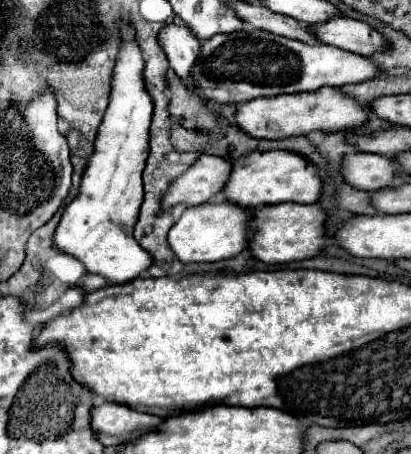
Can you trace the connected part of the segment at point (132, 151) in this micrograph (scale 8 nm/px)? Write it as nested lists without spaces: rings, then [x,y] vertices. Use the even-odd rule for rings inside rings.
[[[126,29],[114,69],[110,105],[98,129],[94,155],[84,171],[80,193],[66,207],[54,233],[54,243],[60,251],[82,261],[88,273],[104,275],[112,283],[128,283],[152,267],[150,253],[132,235],[142,205],[142,171],[148,157],[148,127],[152,117],[152,99],[144,89],[142,67],[144,59],[134,41],[134,31]]]

